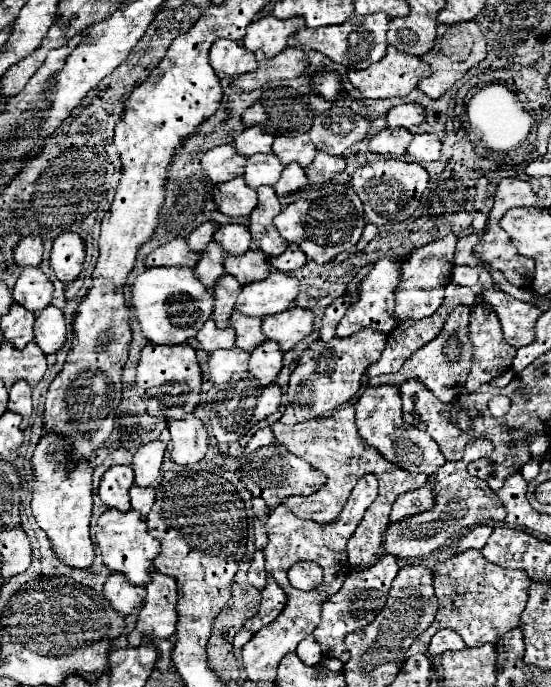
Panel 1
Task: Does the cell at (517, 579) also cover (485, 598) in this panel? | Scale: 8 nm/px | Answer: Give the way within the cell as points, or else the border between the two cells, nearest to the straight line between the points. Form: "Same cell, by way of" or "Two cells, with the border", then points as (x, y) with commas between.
Same cell, by way of (514, 588)

